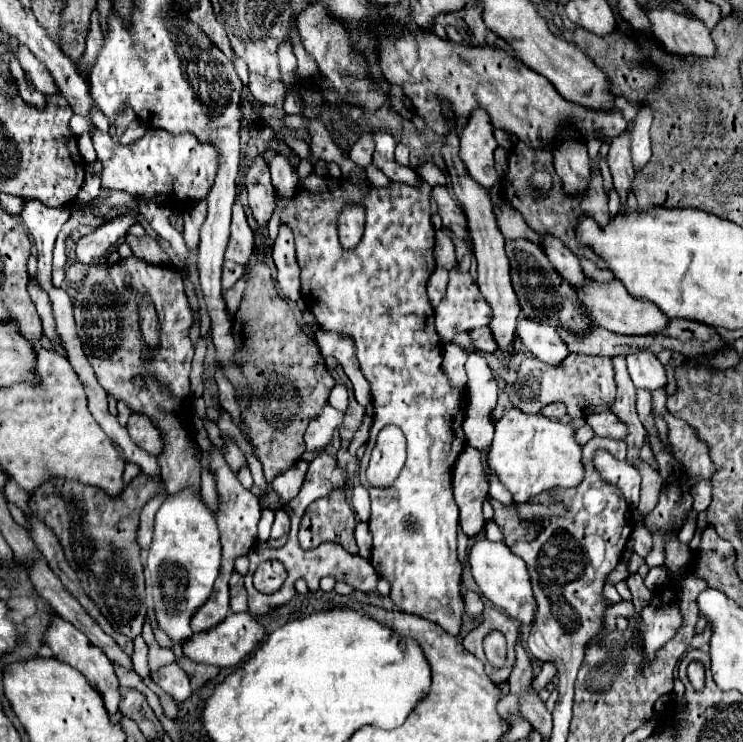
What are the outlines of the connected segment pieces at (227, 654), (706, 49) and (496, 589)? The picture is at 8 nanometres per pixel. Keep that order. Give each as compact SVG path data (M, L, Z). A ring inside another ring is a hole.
M233 613L225 621L221 621L217 627L193 635L185 645L183 651L189 659L197 663L209 663L219 668L234 667L238 662L243 661L261 641L265 635L265 627L259 625L249 613Z
M651 5L645 13L651 21L651 33L669 53L699 57L711 57L715 53L709 29L696 17L676 13L667 5Z
M479 537L469 553L469 565L473 571L473 579L479 585L479 591L485 599L489 599L495 607L503 609L511 619L519 623L525 623L525 625L533 623L537 601L533 597L533 589L529 583L527 565L521 557L513 555L511 549L503 543L491 543L485 537Z

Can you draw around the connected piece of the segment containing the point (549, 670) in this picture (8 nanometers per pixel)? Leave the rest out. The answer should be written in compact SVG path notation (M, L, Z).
M547 661L542 665L541 672L533 679L533 689L535 693L540 692L540 690L546 688L546 686L552 682L553 677L556 675L557 669L553 663Z

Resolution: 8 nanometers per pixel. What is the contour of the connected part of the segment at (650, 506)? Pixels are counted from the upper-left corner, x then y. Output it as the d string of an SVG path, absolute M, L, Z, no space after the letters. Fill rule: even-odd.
M641 459L637 461L637 471L639 471L641 479L643 479L643 483L641 483L641 501L639 501L637 509L641 509L639 515L647 517L655 509L655 505L657 505L663 479L659 477L659 473L651 471L649 465L645 461L641 461Z

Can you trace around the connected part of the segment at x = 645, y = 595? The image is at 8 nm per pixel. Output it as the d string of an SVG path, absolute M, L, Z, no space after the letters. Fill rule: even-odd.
M631 575L629 577L629 581L627 581L627 585L631 587L631 595L633 595L633 603L643 603L643 607L649 603L649 597L651 597L651 593L649 593L649 589L643 585L643 579L641 579L641 575Z

